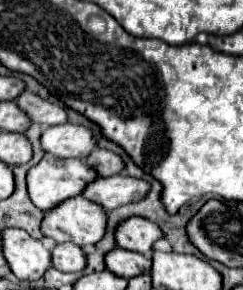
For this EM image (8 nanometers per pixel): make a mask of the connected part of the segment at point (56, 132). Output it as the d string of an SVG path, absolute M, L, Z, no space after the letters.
M76 124L50 126L42 134L42 148L58 158L78 158L86 160L92 150L96 150L98 138L92 128Z

